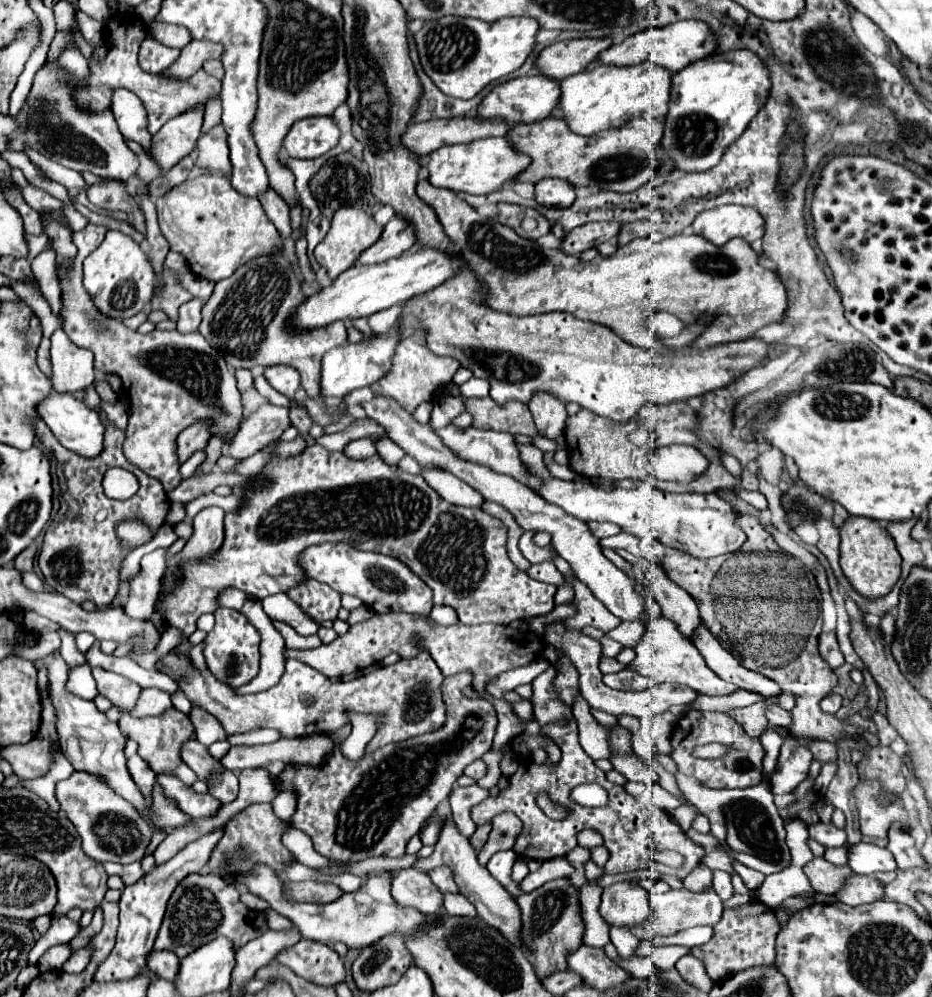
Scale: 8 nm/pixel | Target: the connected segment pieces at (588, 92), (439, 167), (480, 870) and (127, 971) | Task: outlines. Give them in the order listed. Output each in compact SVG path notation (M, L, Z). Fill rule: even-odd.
M640 63L636 67L602 65L586 73L576 73L560 81L562 95L558 117L564 119L576 135L594 135L598 131L614 129L634 117L652 115L654 119L664 119L670 101L670 79L672 75L654 63Z
M484 137L484 139L474 139L472 143L446 145L442 149L436 149L434 153L430 153L430 161L424 163L422 167L428 171L428 181L434 187L448 187L454 193L486 195L500 189L528 165L530 159L514 151L504 137Z
M450 815L444 817L442 825L440 825L440 837L438 843L434 845L434 853L426 859L418 859L412 867L416 871L428 873L432 871L432 865L446 865L452 869L454 873L454 881L460 887L460 893L474 903L474 907L478 909L478 915L492 927L496 927L498 931L504 933L504 937L508 937L510 941L518 943L518 933L520 933L520 909L516 905L516 901L512 899L512 895L488 873L486 867L478 865L476 859L476 851L470 845L470 841L458 831L458 827L454 827L454 819L450 819Z
M214 829L212 833L188 843L178 855L174 855L168 863L154 867L150 873L146 873L138 883L126 885L120 897L120 927L118 927L118 937L112 953L98 965L98 971L94 973L94 981L122 981L138 975L142 967L146 967L146 955L154 947L156 933L162 923L162 915L166 911L166 903L174 887L190 873L200 873L204 871L206 861L210 859L212 849L216 847L218 839L222 837L222 829Z

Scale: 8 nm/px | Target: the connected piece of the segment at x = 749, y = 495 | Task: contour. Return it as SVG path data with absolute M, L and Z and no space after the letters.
M736 487L734 491L736 491L744 501L752 503L756 509L766 509L766 497L764 497L760 491L748 491L746 489L742 489L742 487Z

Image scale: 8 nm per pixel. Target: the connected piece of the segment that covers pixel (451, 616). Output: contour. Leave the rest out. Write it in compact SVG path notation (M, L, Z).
M436 605L436 607L432 609L430 619L434 619L438 625L452 625L452 623L458 621L456 613L454 613L450 607L440 607L440 605Z

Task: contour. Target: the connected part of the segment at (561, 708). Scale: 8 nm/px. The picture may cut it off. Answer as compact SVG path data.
M548 667L544 673L540 673L532 681L534 695L532 695L530 703L534 707L534 717L540 727L572 719L572 707L560 699L554 679L556 679L556 669Z

